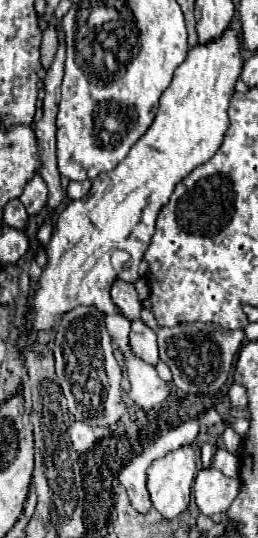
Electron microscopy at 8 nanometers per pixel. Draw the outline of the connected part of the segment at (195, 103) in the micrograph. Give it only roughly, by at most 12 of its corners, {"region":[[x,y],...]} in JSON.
{"region":[[240,39],[192,47],[150,129],[70,201],[20,353],[139,278],[176,183],[218,151]]}

